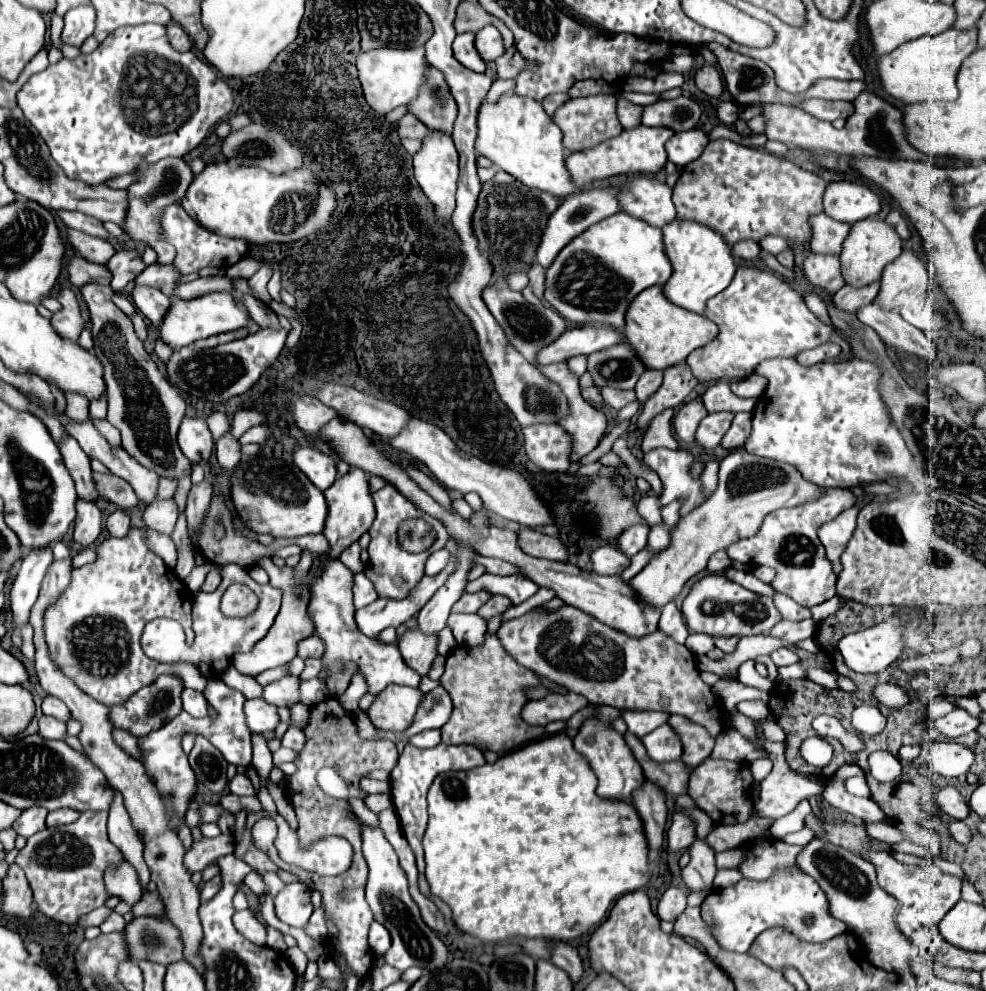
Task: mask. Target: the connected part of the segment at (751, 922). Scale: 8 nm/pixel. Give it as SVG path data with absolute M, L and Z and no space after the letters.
M800 868L796 872L778 872L776 878L772 876L766 882L742 878L728 888L714 890L702 904L702 920L720 948L740 954L748 952L760 932L774 926L784 926L808 942L824 942L846 932L846 924L828 912L828 898L822 888L810 876L804 876Z

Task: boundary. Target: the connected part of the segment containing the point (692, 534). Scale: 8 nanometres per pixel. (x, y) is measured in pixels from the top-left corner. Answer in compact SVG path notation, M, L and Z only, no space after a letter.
M734 450L720 462L718 478L718 488L710 500L706 500L706 504L692 512L688 518L684 516L678 522L676 532L672 532L672 548L660 556L654 556L642 568L642 572L628 582L648 606L662 610L664 604L672 602L682 592L690 578L706 570L708 558L714 552L734 544L736 540L756 534L762 526L762 520L770 512L784 506L798 506L820 496L818 486L806 482L790 464L758 458L744 450Z

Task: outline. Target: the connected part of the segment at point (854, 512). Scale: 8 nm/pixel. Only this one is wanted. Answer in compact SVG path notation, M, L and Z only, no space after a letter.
M852 506L848 510L844 510L838 518L834 518L832 522L826 522L818 528L818 538L826 548L828 560L834 566L834 572L840 572L840 554L844 552L852 532L856 530L856 516L858 516L858 508Z

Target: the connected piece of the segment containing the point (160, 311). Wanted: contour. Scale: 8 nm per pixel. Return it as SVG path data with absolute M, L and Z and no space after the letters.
M134 288L132 300L136 308L158 328L170 308L170 298L162 292L156 292L156 288Z

